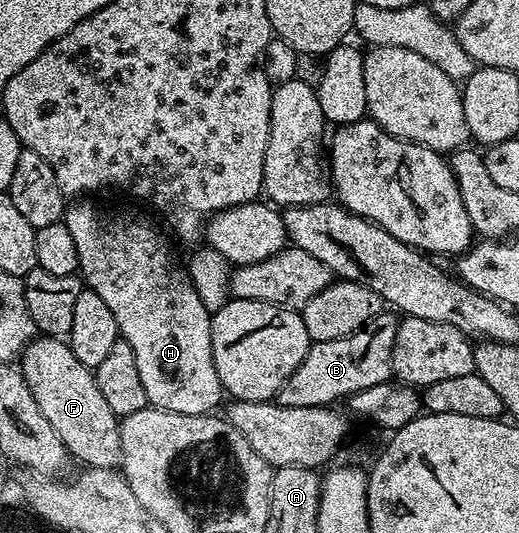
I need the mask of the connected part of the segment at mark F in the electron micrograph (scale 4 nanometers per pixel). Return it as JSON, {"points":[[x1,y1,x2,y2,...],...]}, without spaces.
{"points":[[65,338,31,339,20,356,20,370,28,381,28,389,32,389,32,397,36,397,36,405,40,405,40,413,44,413,44,417,48,417,48,425,56,429,71,460,79,459,86,467,111,469,121,464,119,416,108,409,100,388,96,386,93,370,80,365]]}

